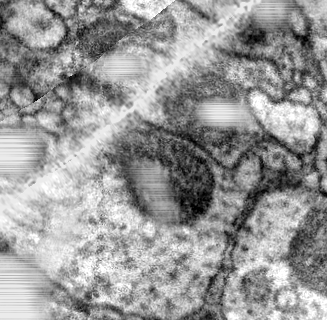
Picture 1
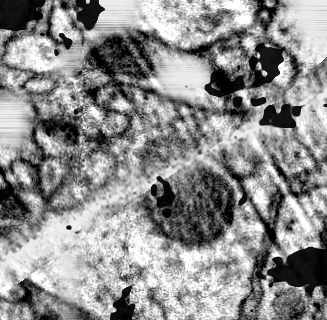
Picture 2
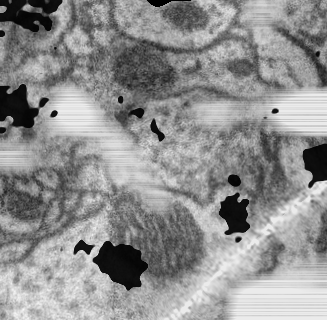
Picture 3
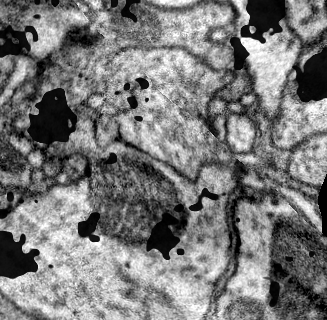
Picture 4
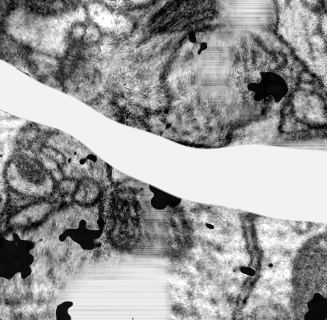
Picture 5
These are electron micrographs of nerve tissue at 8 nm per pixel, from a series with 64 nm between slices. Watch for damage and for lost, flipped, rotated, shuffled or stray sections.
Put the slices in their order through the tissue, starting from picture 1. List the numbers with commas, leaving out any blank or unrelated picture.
1, 2, 3, 4, 5

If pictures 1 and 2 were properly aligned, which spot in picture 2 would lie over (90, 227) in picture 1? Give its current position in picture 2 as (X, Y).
(120, 253)

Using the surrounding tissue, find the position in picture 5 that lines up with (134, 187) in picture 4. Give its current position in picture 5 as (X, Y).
(143, 213)

